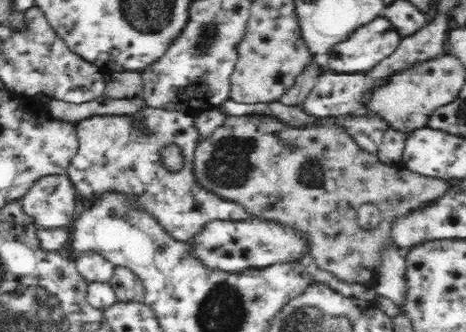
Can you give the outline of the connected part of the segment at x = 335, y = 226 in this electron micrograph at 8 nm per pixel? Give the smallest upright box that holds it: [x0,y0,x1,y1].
[191,113,446,288]

